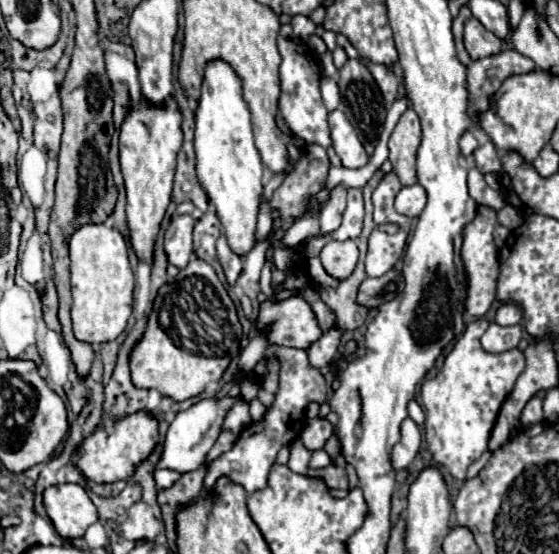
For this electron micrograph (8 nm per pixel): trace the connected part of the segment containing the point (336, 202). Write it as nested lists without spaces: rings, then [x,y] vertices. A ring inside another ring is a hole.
[[[335,187],[331,191],[331,199],[323,207],[321,217],[319,217],[319,225],[321,225],[321,233],[323,235],[331,235],[331,231],[337,231],[337,227],[341,223],[341,217],[343,217],[343,207],[347,205],[345,197],[347,197],[347,189],[345,187]]]

